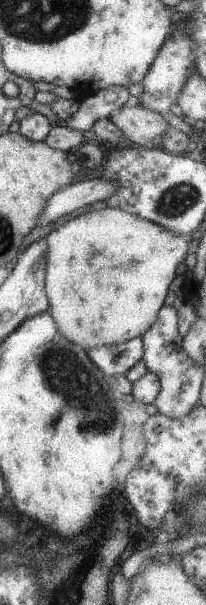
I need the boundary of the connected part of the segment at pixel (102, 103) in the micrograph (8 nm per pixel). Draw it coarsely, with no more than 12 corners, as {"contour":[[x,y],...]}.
{"contour":[[109,86],[79,100],[62,123],[89,131],[132,101],[126,87]]}

